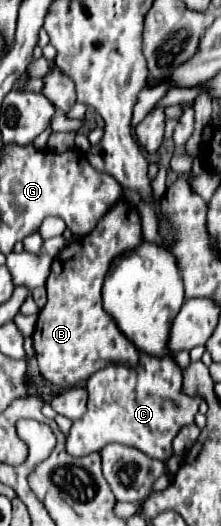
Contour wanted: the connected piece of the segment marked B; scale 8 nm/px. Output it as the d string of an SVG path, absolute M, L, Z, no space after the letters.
M122 200L106 212L88 236L66 246L52 262L52 272L46 280L48 304L40 310L32 334L38 368L48 382L60 388L70 388L86 382L94 372L108 364L138 364L140 352L130 340L126 340L126 336L122 336L114 318L102 308L102 284L112 260L122 252L138 248L142 240L140 216L130 202Z

